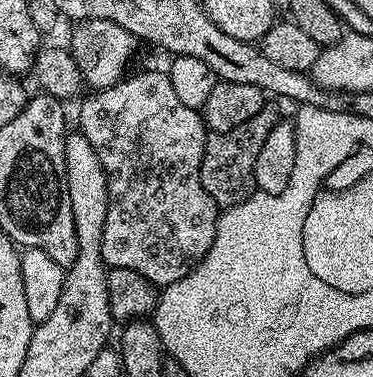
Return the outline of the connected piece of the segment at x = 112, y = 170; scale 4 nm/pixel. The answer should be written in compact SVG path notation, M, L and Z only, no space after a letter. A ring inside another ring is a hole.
M163 70L142 71L138 75L131 75L121 79L112 87L106 87L92 93L92 96L80 107L78 129L86 137L86 141L90 141L94 153L98 153L98 161L102 161L102 169L106 169L108 174L110 213L106 213L106 229L102 233L102 241L100 242L100 252L105 264L109 268L134 269L145 275L151 283L167 285L178 281L186 273L190 273L198 260L210 249L210 245L214 245L218 208L216 202L210 197L208 188L204 187L200 180L206 128L200 111L190 109L190 105L182 105L181 99L174 94L174 85L170 85L170 77Z

